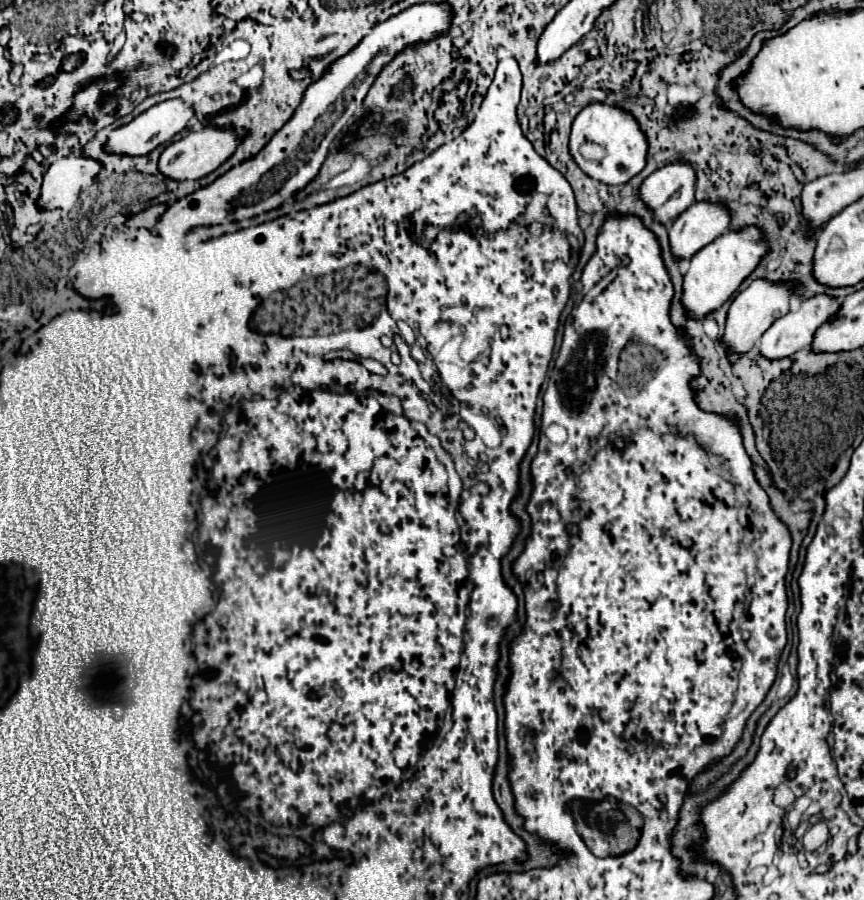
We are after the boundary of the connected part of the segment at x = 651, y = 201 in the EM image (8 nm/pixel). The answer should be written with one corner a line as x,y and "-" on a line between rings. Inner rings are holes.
678,160
650,174
640,186
640,198
656,212
656,220
670,222
694,202
696,168

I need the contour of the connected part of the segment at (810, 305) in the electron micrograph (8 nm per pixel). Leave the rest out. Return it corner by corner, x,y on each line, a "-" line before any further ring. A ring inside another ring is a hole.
814,294
812,298
802,300
802,302
796,306
796,310
790,310
788,314
780,316
780,318
762,334
762,338
760,338
760,342
758,342
760,354
764,354
766,358
774,360
774,358
790,356
790,354
794,354
794,352
798,352
798,350
802,350
802,348
808,348
808,346
812,344
812,340
814,340
816,330
818,330
824,322
832,320
832,318
840,312
840,306
842,306
842,300
836,298
836,296
828,296
828,294

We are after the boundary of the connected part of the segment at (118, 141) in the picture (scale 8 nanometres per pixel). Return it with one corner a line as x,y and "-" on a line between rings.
182,98
164,100
160,104
154,104
150,110
142,112
140,116
136,116
130,124
112,130
108,134
106,150
108,152
116,152
116,154
128,154
128,156
150,154
156,146
168,142
174,134
178,134
180,130
184,130
188,126
188,122
192,120
192,116
194,116
194,108
186,100
182,100

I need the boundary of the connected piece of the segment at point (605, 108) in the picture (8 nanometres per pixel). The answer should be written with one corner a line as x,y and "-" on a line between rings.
592,102
574,118
570,154
590,178
604,184
624,184
646,166
648,140
638,120
630,112
610,102

